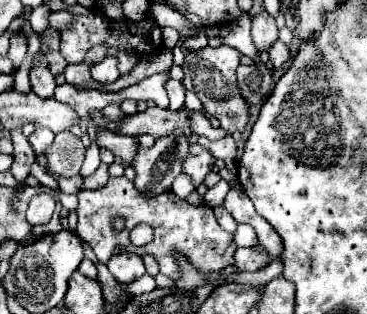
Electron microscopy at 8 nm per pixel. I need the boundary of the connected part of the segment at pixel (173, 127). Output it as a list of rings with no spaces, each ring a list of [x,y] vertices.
[[[150,107],[144,113],[134,113],[134,115],[124,115],[120,121],[110,121],[106,115],[98,109],[88,111],[90,123],[94,123],[98,129],[112,131],[118,135],[142,135],[148,133],[152,137],[164,137],[164,135],[190,135],[190,125],[188,125],[188,109],[184,107],[182,111],[170,111],[170,109],[160,109],[160,107]]]

